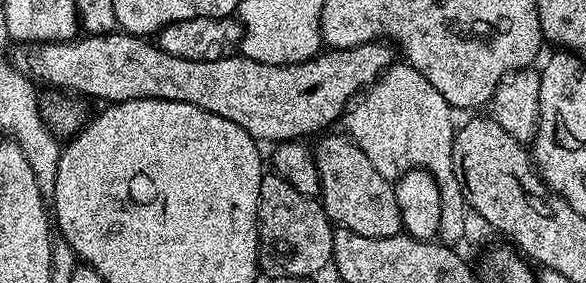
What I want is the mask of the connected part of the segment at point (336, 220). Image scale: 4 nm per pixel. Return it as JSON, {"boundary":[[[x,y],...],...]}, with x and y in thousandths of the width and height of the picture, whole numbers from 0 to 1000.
{"boundary":[[[555,470],[544,491],[548,502],[538,505],[536,541],[546,625],[543,700],[568,802],[611,820],[611,834],[640,841],[664,841],[684,823],[683,753],[671,647],[654,629],[645,594],[638,594],[631,565],[625,565],[618,523],[611,523],[611,509],[592,470],[567,470]]]}

